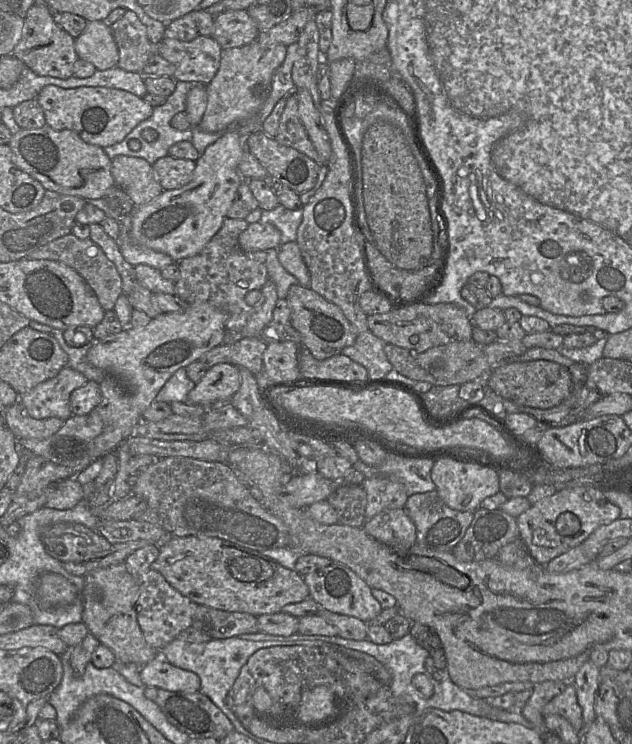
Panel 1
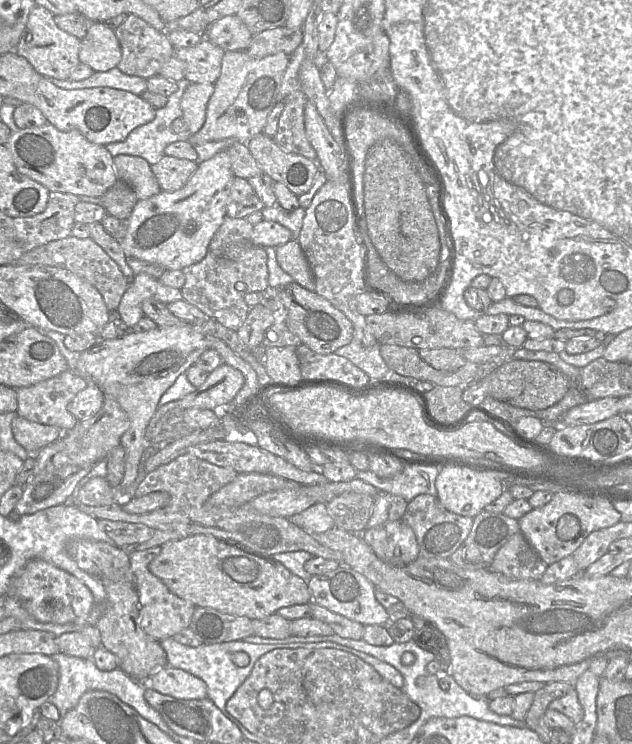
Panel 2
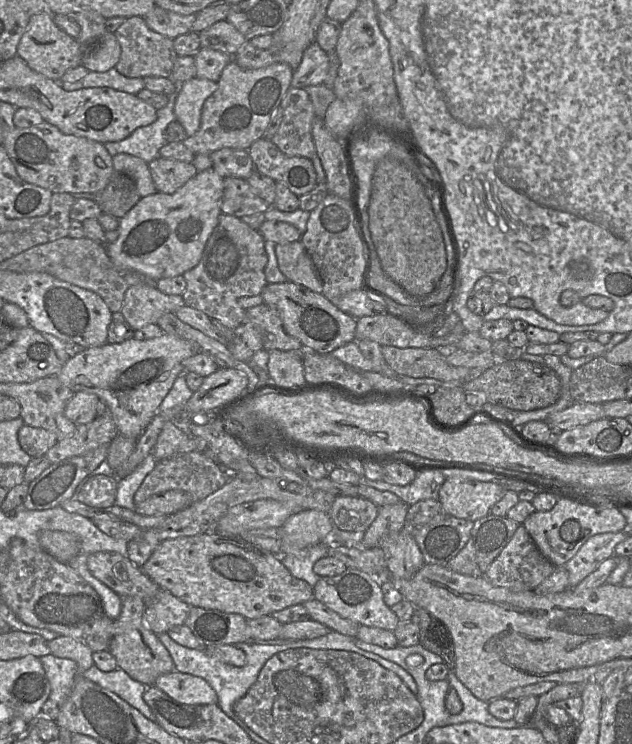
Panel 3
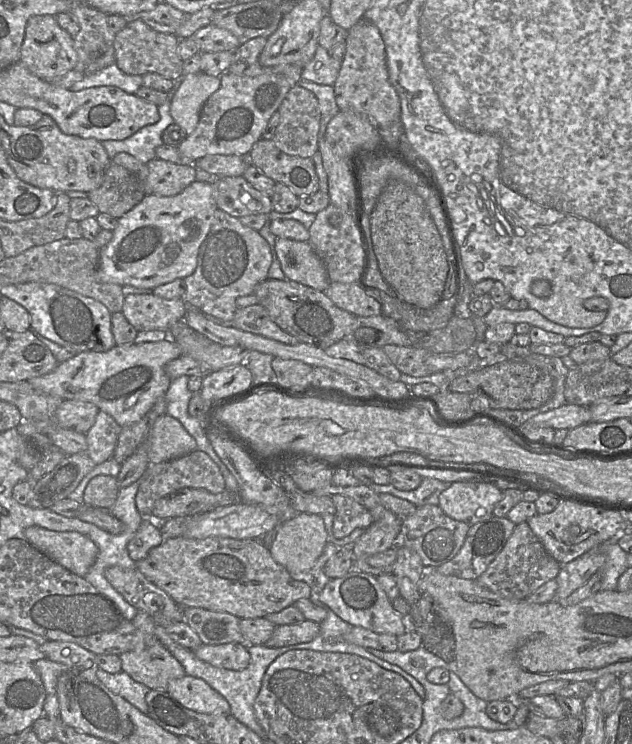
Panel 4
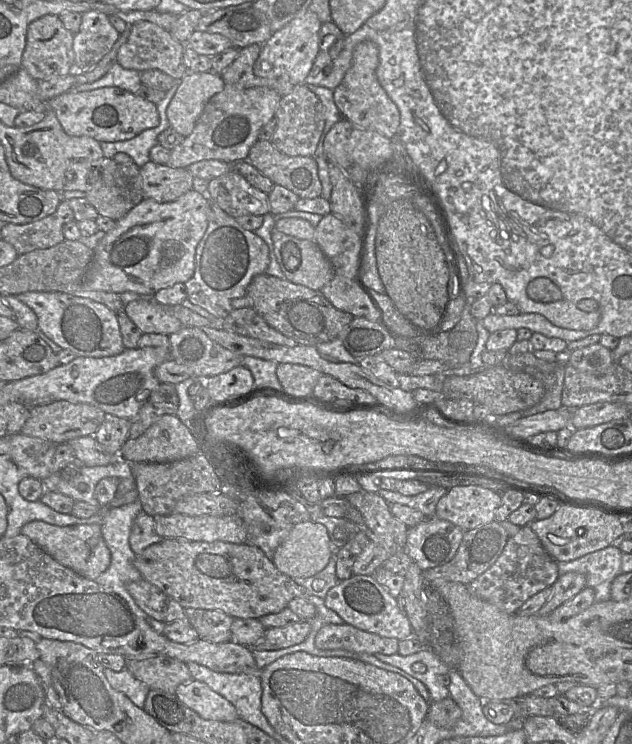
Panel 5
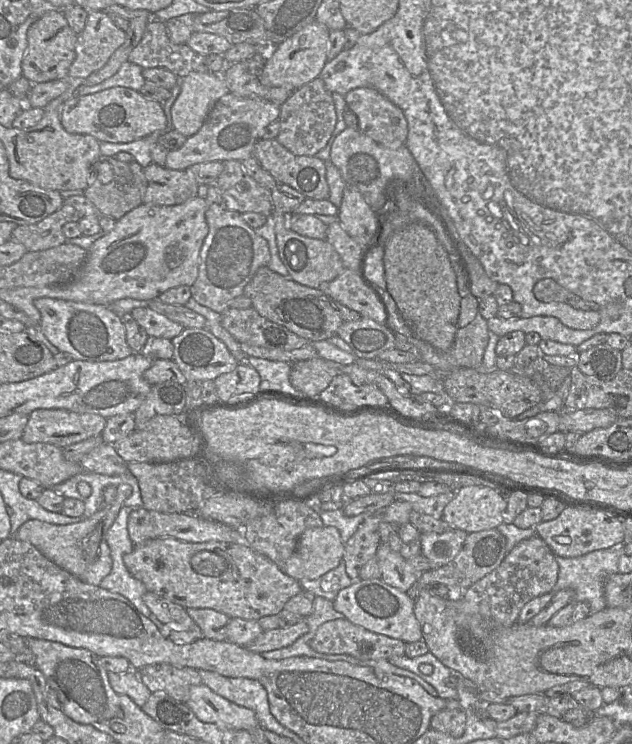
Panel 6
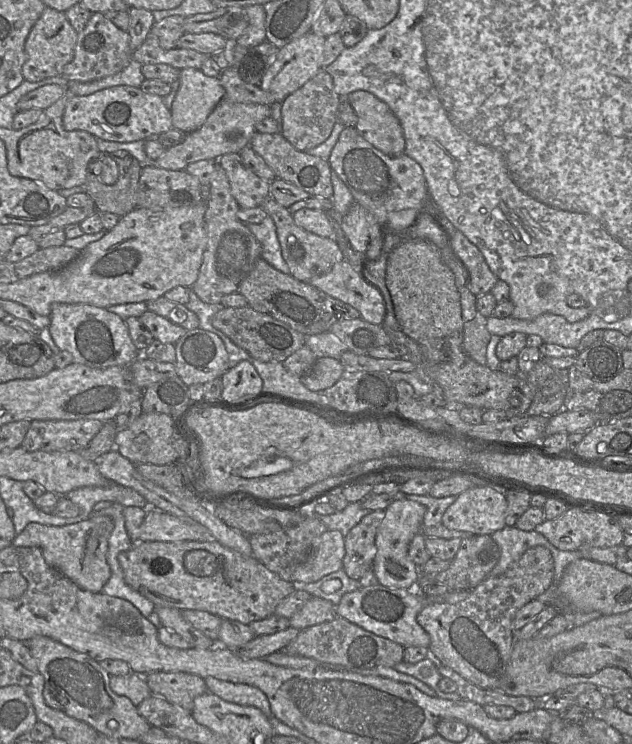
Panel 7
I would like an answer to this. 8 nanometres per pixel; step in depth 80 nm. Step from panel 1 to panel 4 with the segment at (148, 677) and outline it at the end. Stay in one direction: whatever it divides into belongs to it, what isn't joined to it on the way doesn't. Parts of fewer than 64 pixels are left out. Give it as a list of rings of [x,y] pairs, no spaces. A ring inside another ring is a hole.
[[[189,675],[172,679],[167,692],[184,707],[203,714],[229,714],[226,699],[203,679]]]

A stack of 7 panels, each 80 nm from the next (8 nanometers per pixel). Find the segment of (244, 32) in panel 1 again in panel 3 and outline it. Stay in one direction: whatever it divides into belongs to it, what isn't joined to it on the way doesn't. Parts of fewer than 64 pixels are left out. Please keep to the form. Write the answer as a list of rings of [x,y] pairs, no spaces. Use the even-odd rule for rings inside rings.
[[[221,20],[199,33],[201,47],[234,56],[247,42],[245,37],[227,20]]]

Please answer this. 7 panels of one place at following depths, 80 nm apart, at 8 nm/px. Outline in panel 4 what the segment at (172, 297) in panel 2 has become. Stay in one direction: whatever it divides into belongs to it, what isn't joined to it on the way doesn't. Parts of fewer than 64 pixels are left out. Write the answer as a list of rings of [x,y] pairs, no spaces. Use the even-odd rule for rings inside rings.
[[[147,294],[125,296],[122,313],[137,331],[165,330],[179,320],[187,311],[184,298],[165,299]]]

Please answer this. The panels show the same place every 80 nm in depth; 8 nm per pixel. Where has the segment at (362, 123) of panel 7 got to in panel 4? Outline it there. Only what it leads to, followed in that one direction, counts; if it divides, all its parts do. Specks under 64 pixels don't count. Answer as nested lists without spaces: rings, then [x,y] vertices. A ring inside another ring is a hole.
[[[362,19],[348,30],[345,47],[341,68],[333,85],[339,109],[364,114],[375,127],[388,127],[401,120],[400,100],[389,81],[385,44],[378,28]]]

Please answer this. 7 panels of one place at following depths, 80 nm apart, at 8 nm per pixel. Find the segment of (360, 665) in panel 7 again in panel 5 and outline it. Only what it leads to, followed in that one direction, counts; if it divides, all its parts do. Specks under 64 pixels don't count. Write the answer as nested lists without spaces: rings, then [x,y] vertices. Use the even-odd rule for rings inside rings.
[[[344,623],[323,626],[316,635],[315,645],[321,650],[347,650],[359,654],[393,655],[398,653],[399,640],[381,637]]]

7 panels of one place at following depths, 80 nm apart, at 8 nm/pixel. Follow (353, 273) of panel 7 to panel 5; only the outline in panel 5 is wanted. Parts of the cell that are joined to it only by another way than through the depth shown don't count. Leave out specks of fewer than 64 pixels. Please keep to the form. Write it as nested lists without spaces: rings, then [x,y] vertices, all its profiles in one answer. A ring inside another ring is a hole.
[[[335,275],[321,292],[335,308],[353,317],[379,322],[382,320],[378,305],[359,284],[355,275],[353,279]]]

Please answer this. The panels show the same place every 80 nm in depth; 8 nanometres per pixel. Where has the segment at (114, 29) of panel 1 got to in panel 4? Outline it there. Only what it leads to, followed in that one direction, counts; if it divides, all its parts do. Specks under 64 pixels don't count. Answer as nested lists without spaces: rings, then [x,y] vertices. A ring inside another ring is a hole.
[[[134,20],[115,34],[115,64],[125,74],[143,76],[157,73],[166,79],[179,81],[183,77],[183,62],[178,55],[180,39],[175,34],[158,32],[141,20]]]

